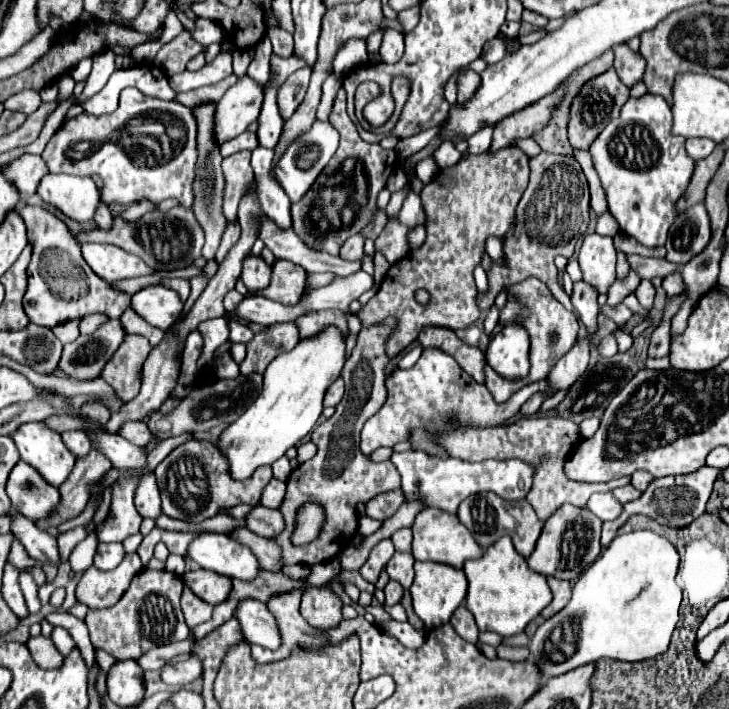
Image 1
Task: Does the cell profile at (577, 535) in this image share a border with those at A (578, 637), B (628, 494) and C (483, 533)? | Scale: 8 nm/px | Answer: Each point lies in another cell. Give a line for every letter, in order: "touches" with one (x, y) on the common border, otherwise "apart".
A: touches (590, 564)
B: apart
C: touches (536, 542)

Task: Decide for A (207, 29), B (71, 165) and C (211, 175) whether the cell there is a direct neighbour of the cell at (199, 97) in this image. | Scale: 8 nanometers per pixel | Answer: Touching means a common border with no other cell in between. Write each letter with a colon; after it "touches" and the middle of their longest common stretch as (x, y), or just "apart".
A: apart
B: touches (183, 104)
C: touches (202, 104)

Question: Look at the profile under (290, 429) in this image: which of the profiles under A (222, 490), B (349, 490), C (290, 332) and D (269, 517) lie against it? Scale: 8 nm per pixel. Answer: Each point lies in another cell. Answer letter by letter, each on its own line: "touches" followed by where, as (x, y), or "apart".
A: touches (228, 466)
B: touches (343, 366)
C: touches (280, 354)
D: apart

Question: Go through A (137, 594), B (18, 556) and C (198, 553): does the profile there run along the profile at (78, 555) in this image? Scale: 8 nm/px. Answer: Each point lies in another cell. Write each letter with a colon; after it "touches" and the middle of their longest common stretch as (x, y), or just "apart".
A: apart
B: apart
C: apart

